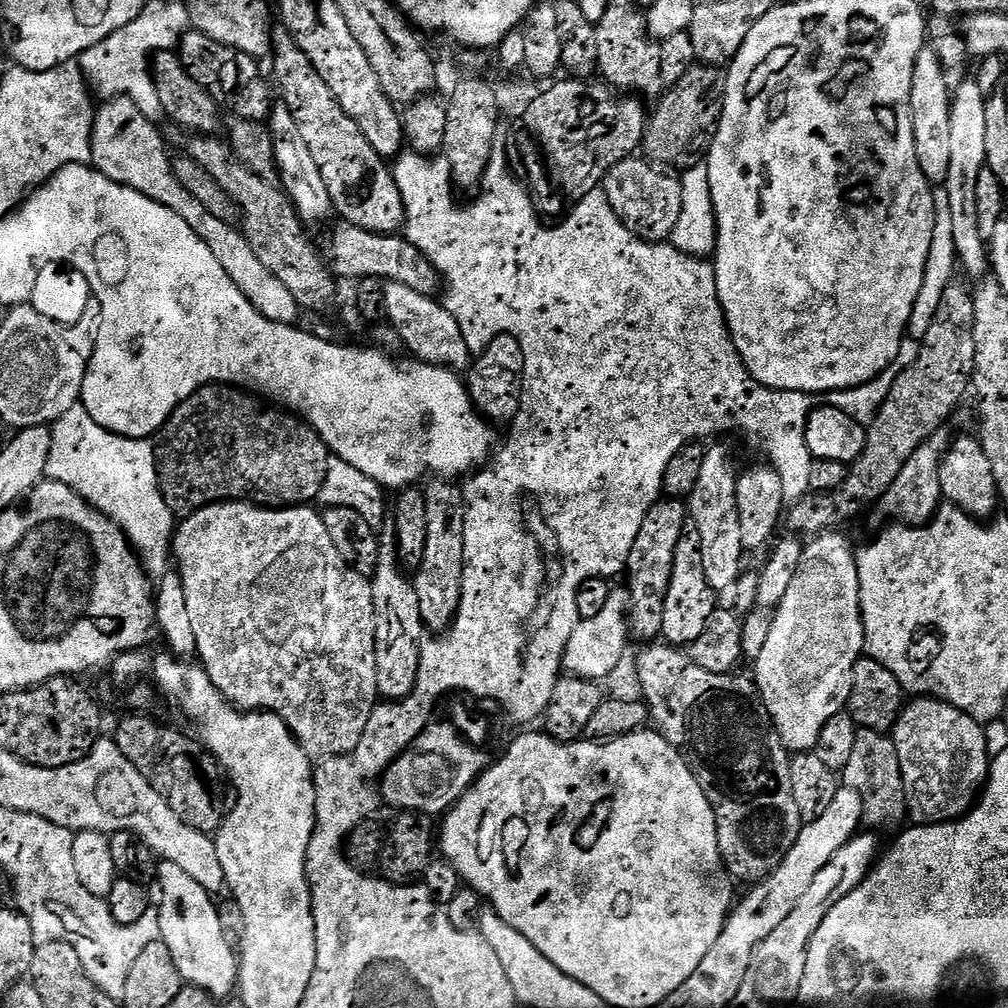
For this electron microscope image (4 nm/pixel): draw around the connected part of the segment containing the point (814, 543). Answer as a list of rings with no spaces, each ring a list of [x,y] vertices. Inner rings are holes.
[[[822,532],[804,544],[798,574],[794,574],[786,598],[775,609],[766,646],[754,662],[756,689],[792,754],[811,753],[822,726],[847,709],[854,666],[865,655],[856,552],[842,533]]]

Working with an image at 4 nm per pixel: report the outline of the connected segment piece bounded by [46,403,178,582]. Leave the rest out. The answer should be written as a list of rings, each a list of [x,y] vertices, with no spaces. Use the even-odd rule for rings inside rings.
[[[83,403],[66,410],[66,414],[51,425],[51,430],[53,445],[50,446],[47,479],[70,486],[70,490],[114,521],[139,556],[144,573],[159,582],[170,570],[178,520],[160,493],[153,441],[119,436],[98,426]]]

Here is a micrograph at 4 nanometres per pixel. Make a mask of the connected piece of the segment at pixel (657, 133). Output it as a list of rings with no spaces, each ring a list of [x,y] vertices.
[[[694,66],[671,90],[659,97],[660,105],[648,117],[642,152],[647,159],[672,170],[685,170],[707,157],[724,113],[725,73],[716,66]]]

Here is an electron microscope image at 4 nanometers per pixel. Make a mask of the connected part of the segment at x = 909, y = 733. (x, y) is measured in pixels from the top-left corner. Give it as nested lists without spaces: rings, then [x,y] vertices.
[[[916,698],[903,709],[902,715],[896,720],[895,728],[891,729],[890,735],[894,746],[898,750],[898,762],[900,769],[904,775],[904,789],[906,790],[906,798],[908,799],[908,812],[917,816],[920,822],[947,822],[949,820],[958,820],[968,815],[972,811],[978,797],[983,793],[988,783],[988,770],[990,767],[990,752],[988,756],[988,736],[985,725],[977,722],[974,718],[970,718],[962,710],[958,710],[954,706],[944,703],[943,700],[935,698]]]

